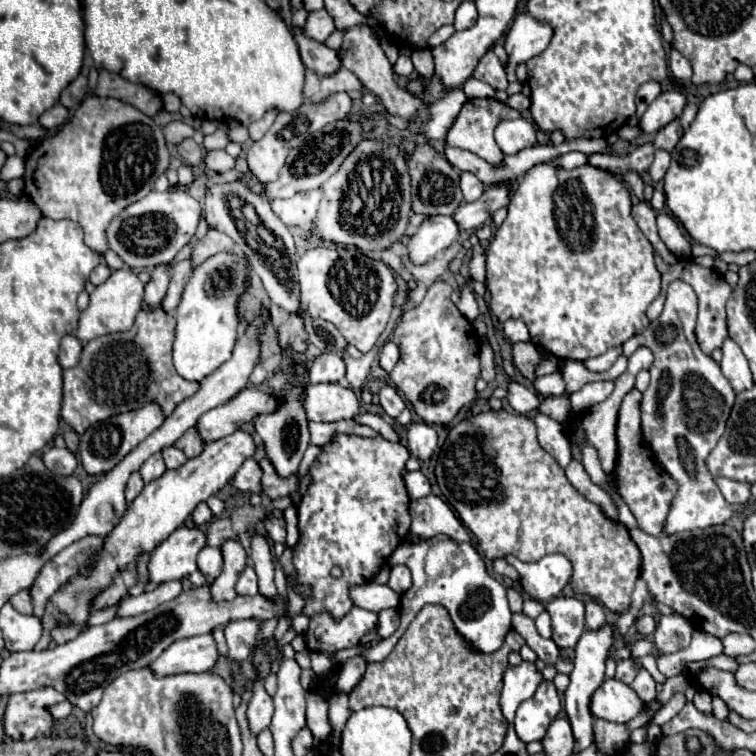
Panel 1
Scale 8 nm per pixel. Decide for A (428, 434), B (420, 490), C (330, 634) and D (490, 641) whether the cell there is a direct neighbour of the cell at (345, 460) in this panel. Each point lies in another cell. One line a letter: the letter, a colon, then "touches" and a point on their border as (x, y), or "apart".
A: touches (409, 452)
B: touches (405, 486)
C: touches (331, 613)
D: touches (394, 549)

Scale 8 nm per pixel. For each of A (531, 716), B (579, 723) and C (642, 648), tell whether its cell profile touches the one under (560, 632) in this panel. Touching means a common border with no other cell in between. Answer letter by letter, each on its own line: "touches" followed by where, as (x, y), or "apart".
A: apart
B: touches (579, 638)
C: apart

